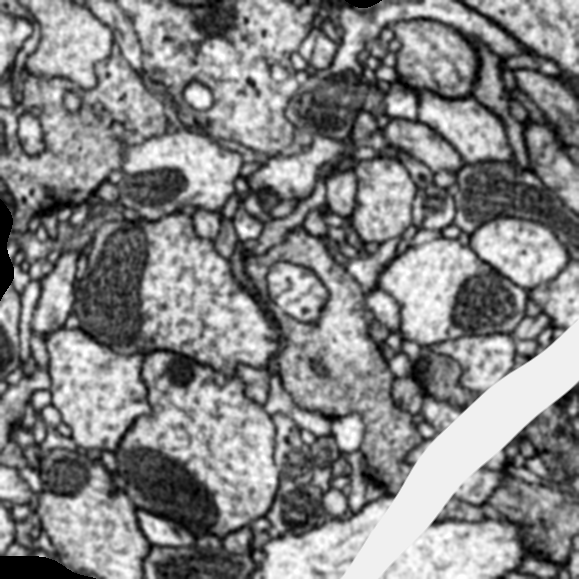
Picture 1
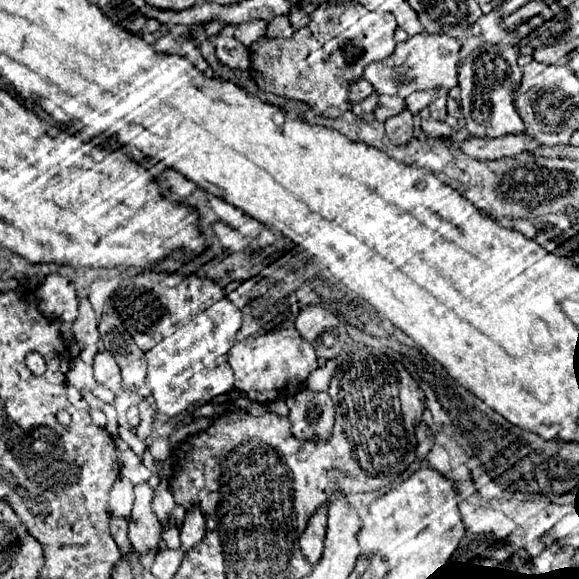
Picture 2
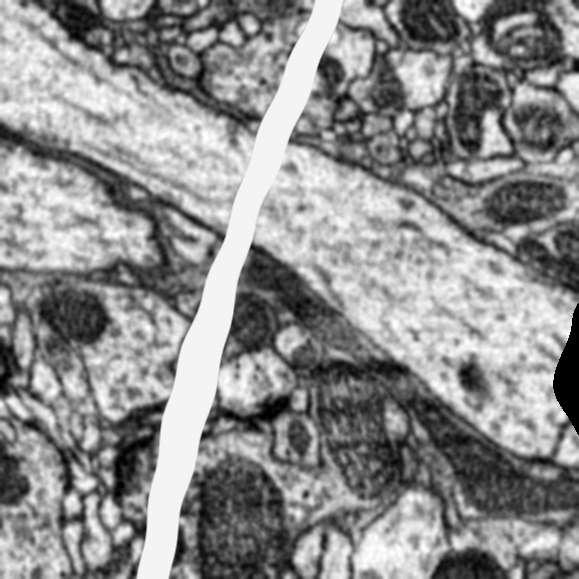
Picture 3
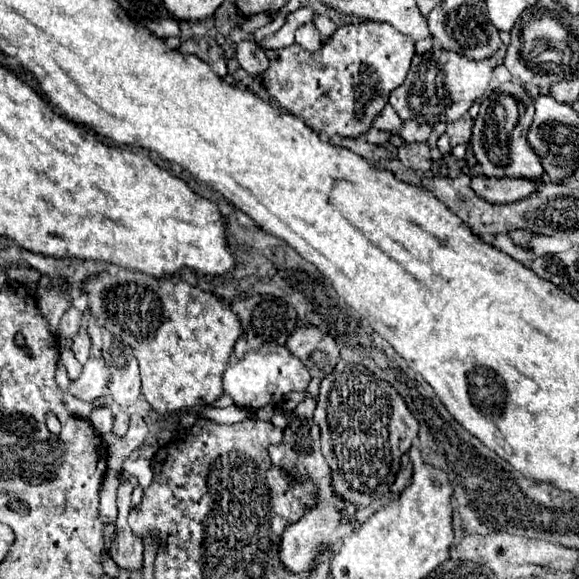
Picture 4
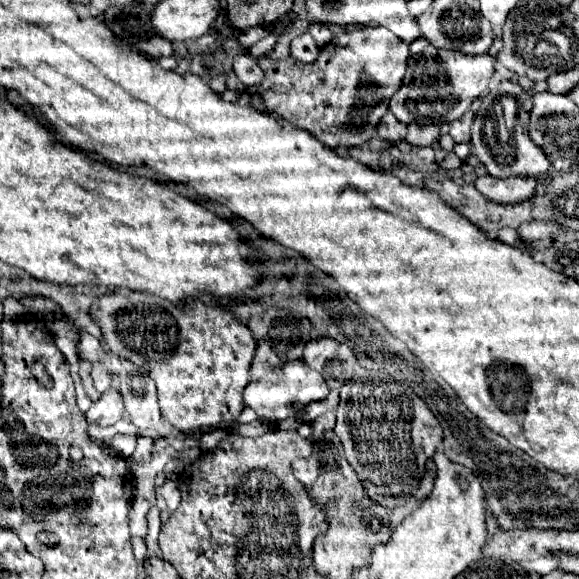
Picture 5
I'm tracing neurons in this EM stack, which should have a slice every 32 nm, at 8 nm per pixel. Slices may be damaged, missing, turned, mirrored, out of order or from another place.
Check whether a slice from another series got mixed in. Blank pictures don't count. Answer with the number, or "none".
1

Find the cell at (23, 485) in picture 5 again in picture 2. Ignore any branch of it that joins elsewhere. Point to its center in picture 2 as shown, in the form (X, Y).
(57, 478)

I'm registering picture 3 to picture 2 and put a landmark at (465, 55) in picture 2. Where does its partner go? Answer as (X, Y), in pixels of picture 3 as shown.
(453, 75)

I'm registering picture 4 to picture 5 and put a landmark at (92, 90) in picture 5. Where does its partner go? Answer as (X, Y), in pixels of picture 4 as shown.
(93, 65)

